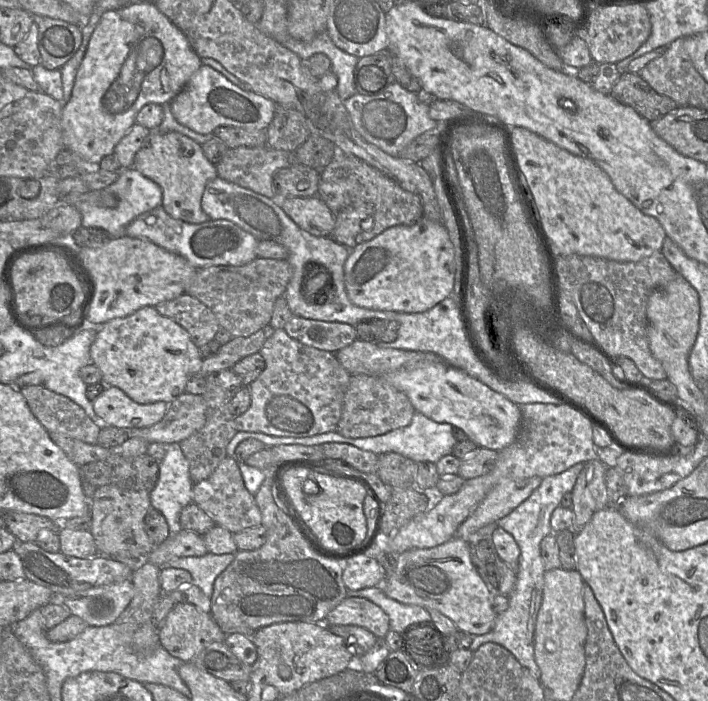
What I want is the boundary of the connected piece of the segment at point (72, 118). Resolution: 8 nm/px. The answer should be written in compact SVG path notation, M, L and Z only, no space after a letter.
M134 3L121 9L104 12L92 33L85 56L76 74L71 98L66 103L63 103L61 130L64 149L68 149L76 153L90 165L99 165L102 158L111 154L118 142L132 128L136 122L136 115L143 106L146 104L162 105L170 103L201 65L201 58L194 51L184 33L159 11L155 3Z

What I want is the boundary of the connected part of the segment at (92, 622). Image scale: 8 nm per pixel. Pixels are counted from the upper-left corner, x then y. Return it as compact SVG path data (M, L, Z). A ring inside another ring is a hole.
M130 580L92 587L66 596L62 604L89 626L113 624L133 598Z

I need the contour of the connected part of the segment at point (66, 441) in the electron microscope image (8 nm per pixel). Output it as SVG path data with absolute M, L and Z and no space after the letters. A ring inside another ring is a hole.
M49 433L49 436L64 451L67 457L79 467L106 459L112 454L111 449L98 444L87 444L59 433Z

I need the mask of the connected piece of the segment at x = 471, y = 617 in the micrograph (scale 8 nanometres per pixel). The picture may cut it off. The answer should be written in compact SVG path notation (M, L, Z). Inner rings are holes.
M457 536L453 537L448 542L433 548L411 549L395 556L393 559L393 563L388 564L388 567L386 567L386 577L381 585L381 588L383 589L383 591L388 597L394 600L397 600L401 603L418 605L418 606L424 607L425 609L431 608L431 609L438 610L443 615L445 615L450 620L452 620L454 624L457 626L458 630L463 631L467 634L482 635L482 634L488 633L493 628L495 620L497 618L497 614L492 609L492 599L494 597L494 594L486 586L485 582L483 581L483 579L481 578L481 576L479 575L478 571L476 570L475 566L471 561L470 551L469 551L469 542Z

